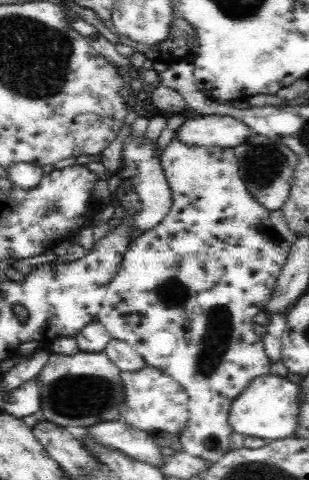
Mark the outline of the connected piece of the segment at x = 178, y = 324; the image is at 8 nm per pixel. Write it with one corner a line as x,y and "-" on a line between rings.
174,138
160,154
158,163
163,169
171,191
169,212
165,214
157,226
139,234
134,242
129,245
129,251
120,265
120,272
116,278
109,282
101,313
97,314
97,317
99,322
105,326
105,329
111,333
113,339
119,339
134,346
149,367
169,375
187,391
190,396
188,401
189,416
185,430
179,436
182,444
181,450
212,464
216,460
223,458
231,450
231,447
229,447
229,436
231,436
232,430
228,425
227,419
230,402
245,388
245,385
248,385
249,381
253,381
253,378
269,374
270,372
271,362
266,356
262,337
253,331
255,324
252,318
255,314
265,310
265,306
267,306
267,302
269,302
269,298
273,294
276,280
279,279
281,272
287,265
292,246
284,242
282,236
274,229
269,219
270,210
267,210
260,202
257,202
257,199
249,193
248,186
245,185
245,181
241,178
239,161
234,153
234,148
187,146

